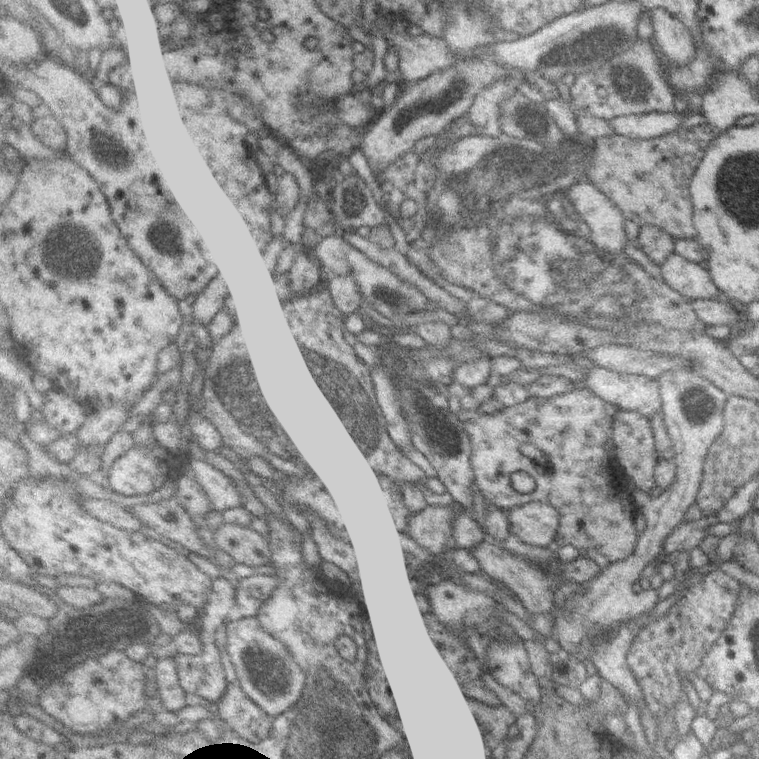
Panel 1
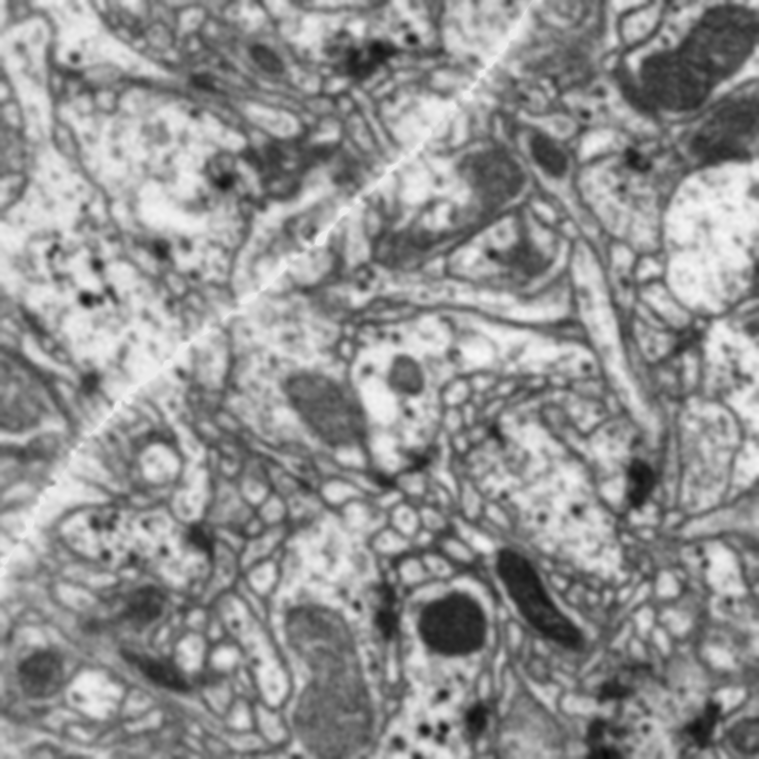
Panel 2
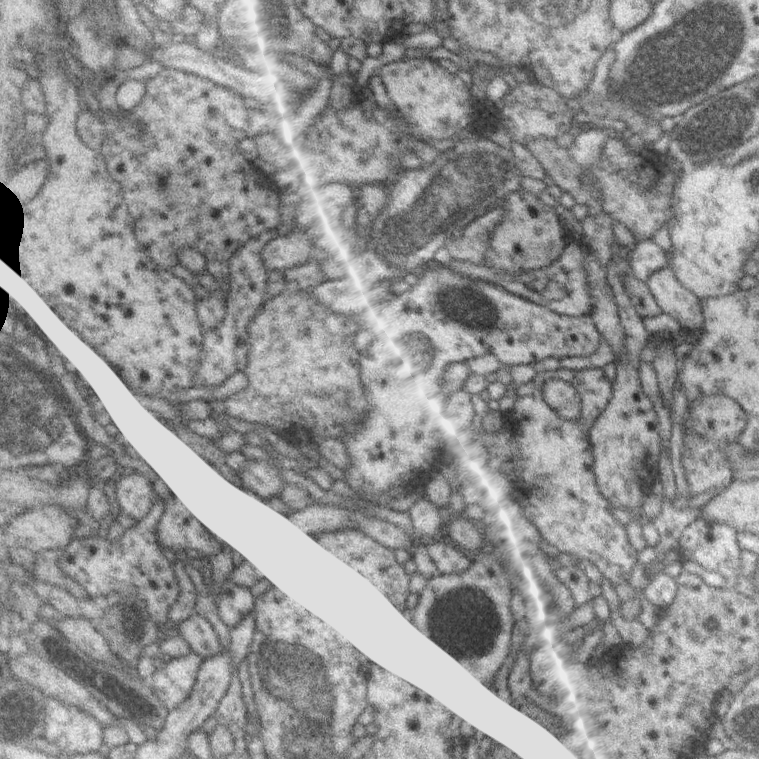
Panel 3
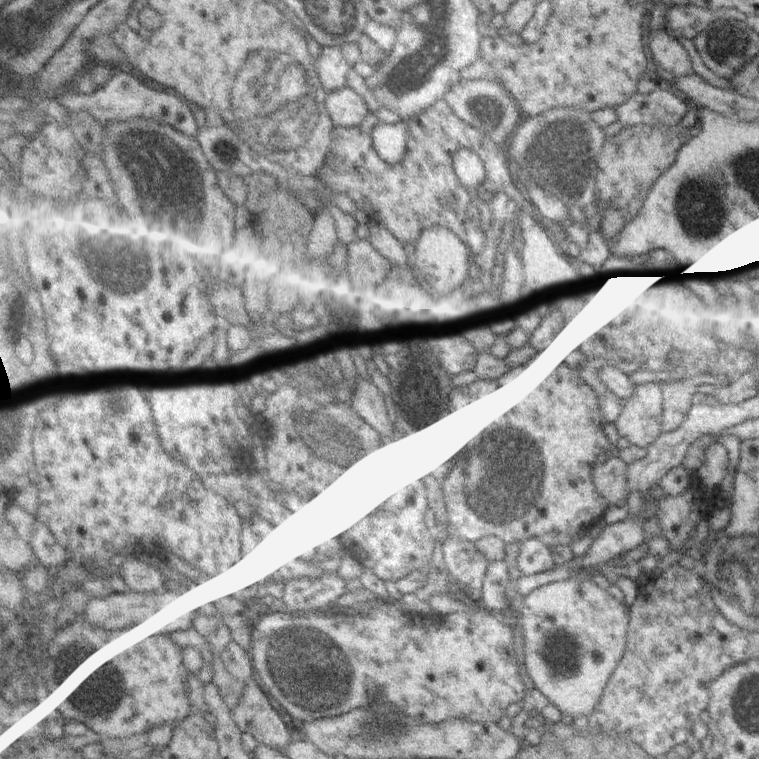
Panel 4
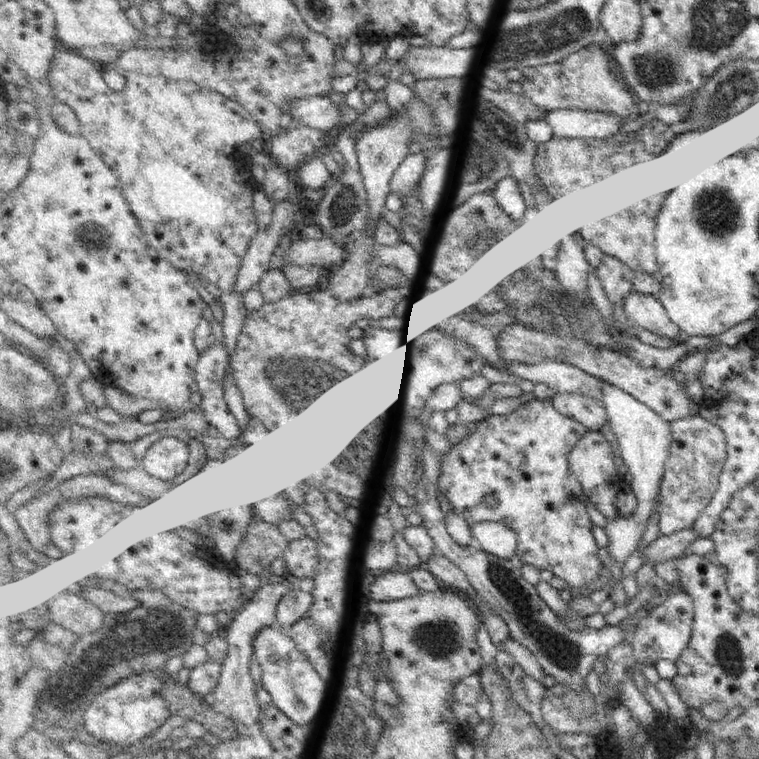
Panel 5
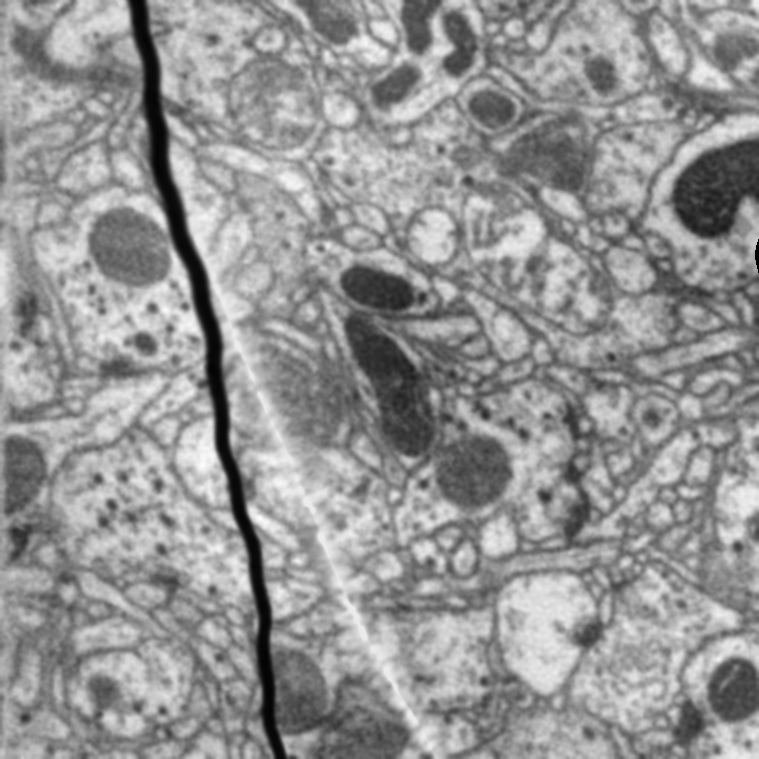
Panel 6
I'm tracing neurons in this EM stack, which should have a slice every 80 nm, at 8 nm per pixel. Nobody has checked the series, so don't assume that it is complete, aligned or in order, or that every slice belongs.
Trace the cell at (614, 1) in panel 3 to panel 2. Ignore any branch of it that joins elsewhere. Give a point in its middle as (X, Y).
(638, 27)

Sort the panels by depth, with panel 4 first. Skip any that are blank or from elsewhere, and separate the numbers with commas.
4, 6, 1, 5, 2, 3

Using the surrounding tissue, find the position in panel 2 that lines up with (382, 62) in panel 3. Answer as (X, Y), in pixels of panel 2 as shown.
(367, 91)

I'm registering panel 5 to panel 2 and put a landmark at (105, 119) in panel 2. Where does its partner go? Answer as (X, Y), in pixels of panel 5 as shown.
(112, 101)

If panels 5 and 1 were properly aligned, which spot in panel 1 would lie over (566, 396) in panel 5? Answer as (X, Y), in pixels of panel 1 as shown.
(603, 376)

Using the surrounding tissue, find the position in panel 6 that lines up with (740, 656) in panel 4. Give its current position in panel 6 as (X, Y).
(717, 645)

